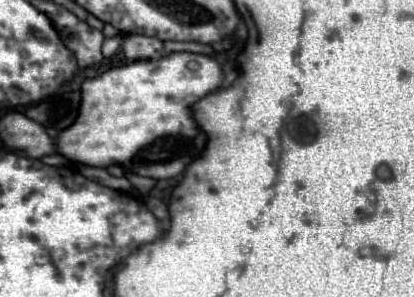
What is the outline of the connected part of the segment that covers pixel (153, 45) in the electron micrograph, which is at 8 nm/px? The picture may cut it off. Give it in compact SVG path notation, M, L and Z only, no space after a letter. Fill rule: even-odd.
M124 36L122 44L126 60L146 60L146 58L158 58L162 56L162 40L148 38L148 36Z

